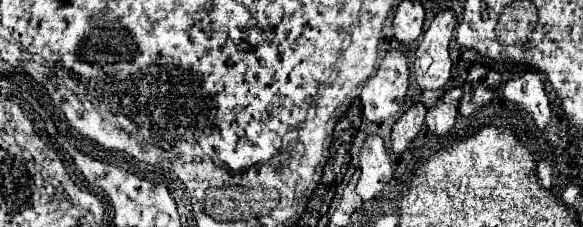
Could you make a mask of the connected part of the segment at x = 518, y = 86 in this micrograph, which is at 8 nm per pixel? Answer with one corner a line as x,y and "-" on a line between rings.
532,68
514,74
504,86
504,96
530,112
538,128
544,128
550,122
550,100
542,76

